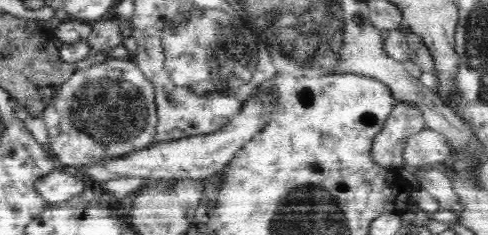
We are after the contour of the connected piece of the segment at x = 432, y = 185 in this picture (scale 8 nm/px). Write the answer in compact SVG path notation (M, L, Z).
M424 168L417 171L416 175L418 187L424 188L437 202L441 209L449 209L457 214L461 219L461 202L457 199L452 187L452 179L441 168Z

